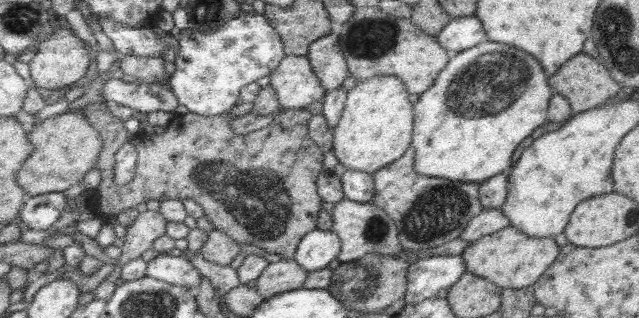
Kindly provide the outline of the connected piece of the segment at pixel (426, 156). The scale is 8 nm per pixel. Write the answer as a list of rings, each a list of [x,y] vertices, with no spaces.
[[[487,40],[455,52],[451,57],[452,60],[438,73],[434,87],[416,103],[413,146],[418,149],[417,171],[436,178],[478,183],[497,174],[509,174],[514,150],[526,136],[547,122],[547,110],[554,94],[549,79],[531,54],[501,42]]]

